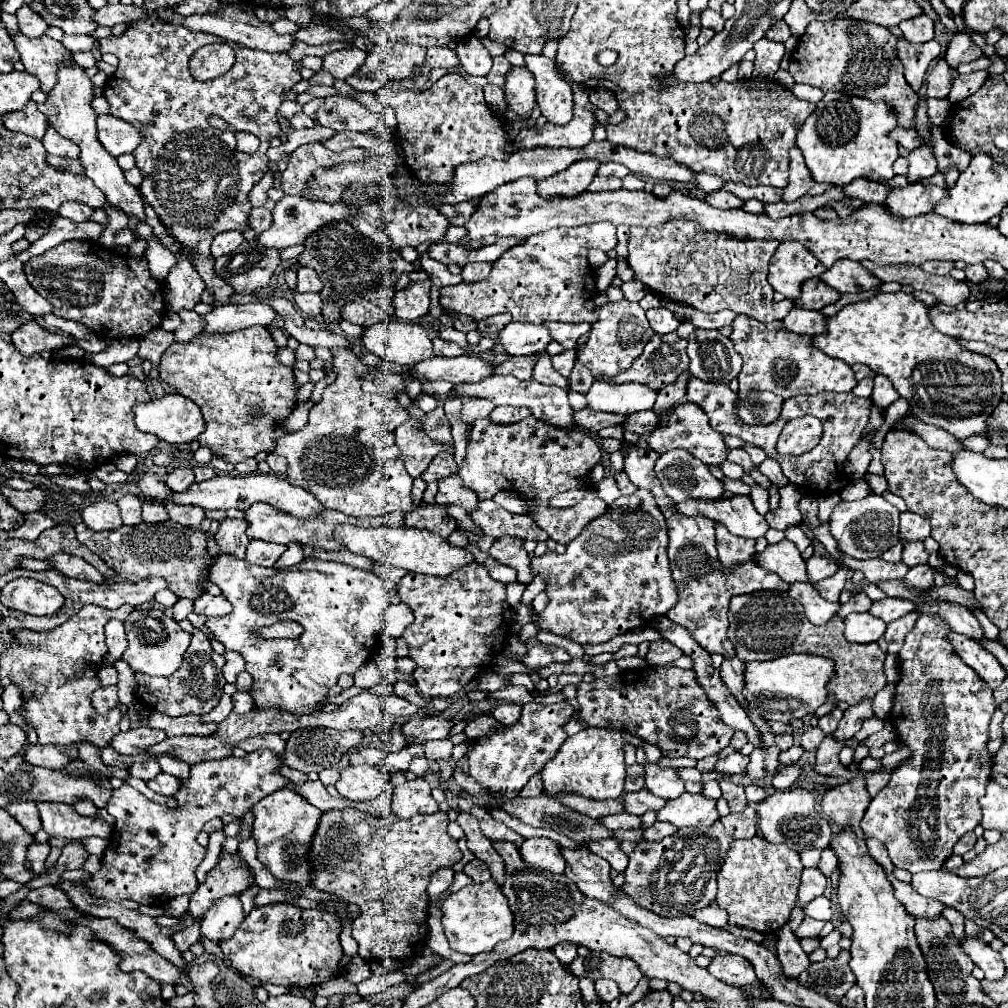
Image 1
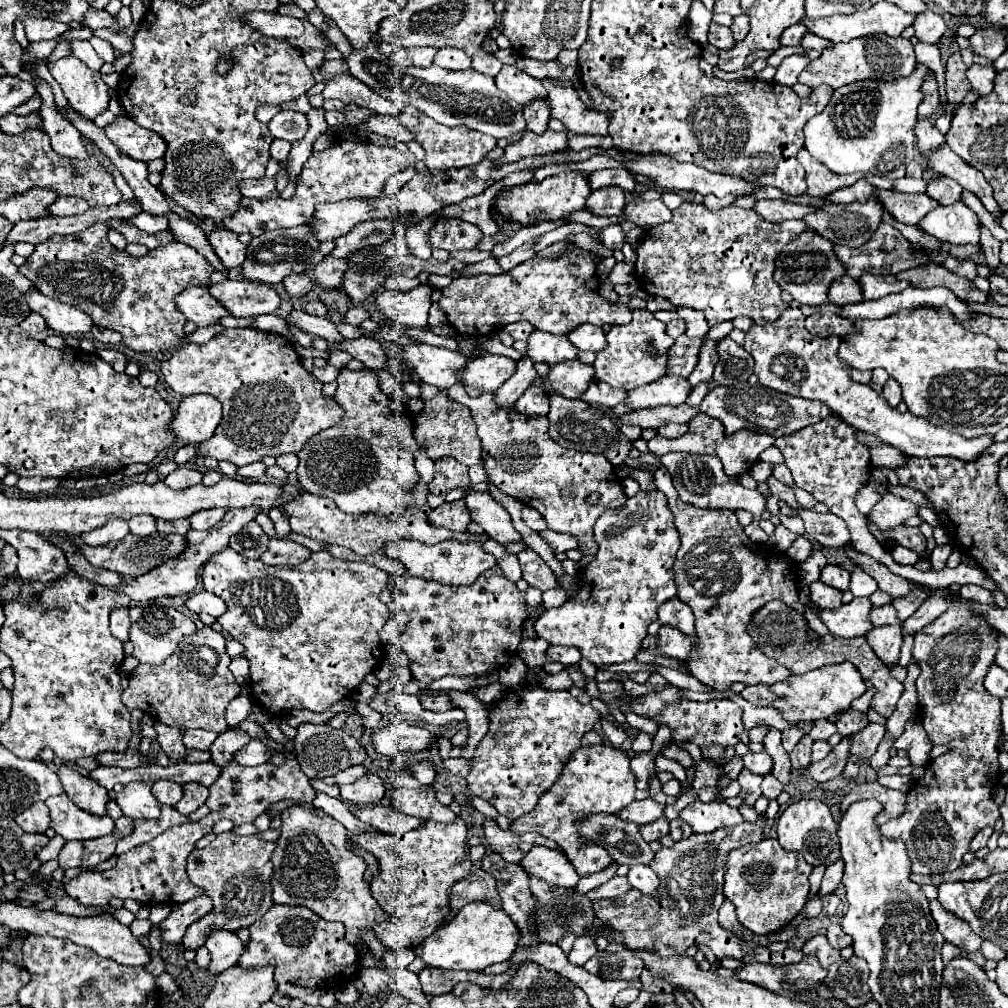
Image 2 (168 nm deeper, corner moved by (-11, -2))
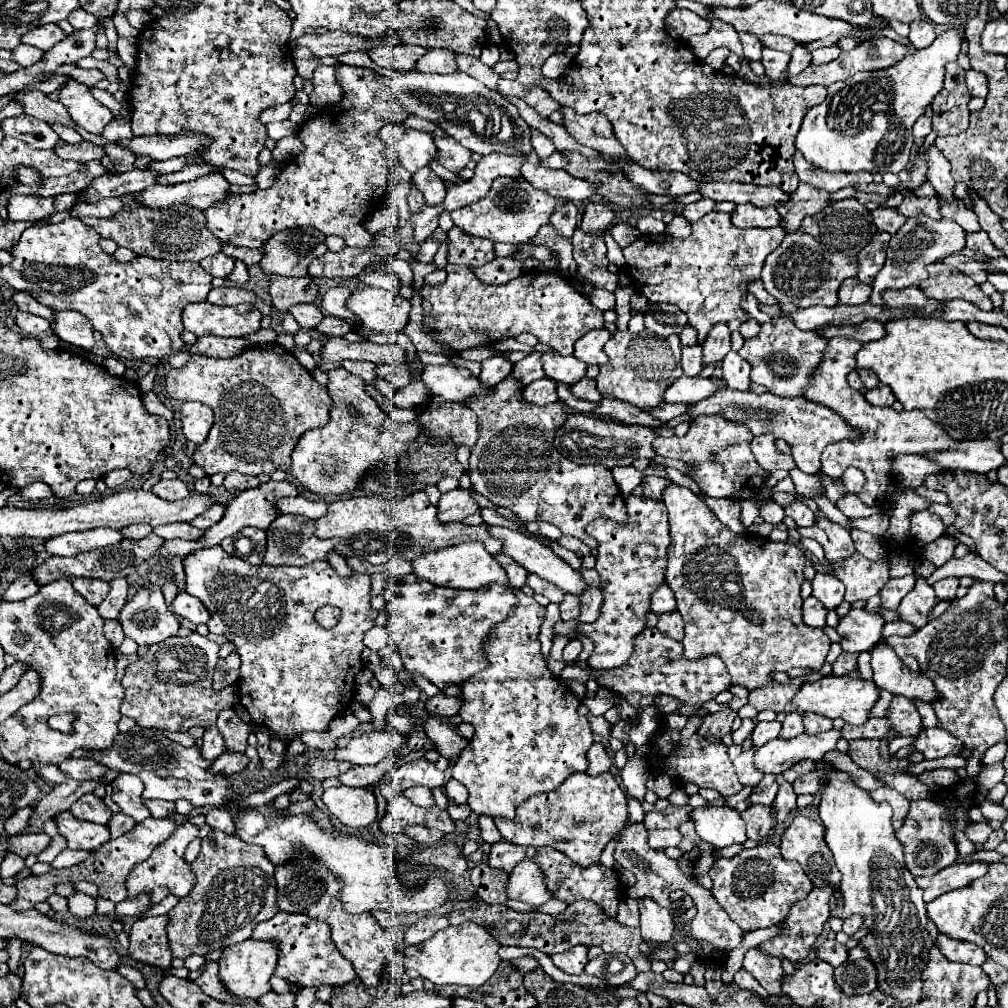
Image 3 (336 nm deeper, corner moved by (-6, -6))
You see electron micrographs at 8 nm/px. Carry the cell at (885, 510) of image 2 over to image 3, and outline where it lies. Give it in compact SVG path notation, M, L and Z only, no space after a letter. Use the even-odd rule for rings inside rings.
M921 510L911 518L911 536L925 544L941 538L945 530L947 526L943 524L943 520L937 514L931 514L931 510Z

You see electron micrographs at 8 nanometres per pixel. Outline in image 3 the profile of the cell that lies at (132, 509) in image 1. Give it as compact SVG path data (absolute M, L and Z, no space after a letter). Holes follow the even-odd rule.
M131 524L131 526L127 526L127 528L121 530L121 534L125 538L131 538L131 540L141 540L141 538L145 538L151 532L153 532L153 528L147 526L147 524Z

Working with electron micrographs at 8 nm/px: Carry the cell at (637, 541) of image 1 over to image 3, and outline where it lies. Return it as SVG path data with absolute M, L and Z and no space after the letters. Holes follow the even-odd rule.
M631 494L625 498L625 504L629 512L627 524L617 524L613 520L599 518L587 526L587 534L599 542L595 570L601 574L601 580L605 580L605 602L599 620L593 624L579 624L577 620L561 620L555 624L557 634L575 638L575 628L579 628L585 636L593 640L595 650L589 656L589 666L593 668L613 668L623 664L631 656L633 640L645 628L649 596L665 582L667 546L671 544L671 536L667 530L669 522L663 502Z

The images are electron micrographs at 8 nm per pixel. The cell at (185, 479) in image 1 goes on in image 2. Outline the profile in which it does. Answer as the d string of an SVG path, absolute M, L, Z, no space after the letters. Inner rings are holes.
M180 466L176 468L172 474L166 476L164 484L170 486L172 490L184 490L188 486L194 486L194 484L200 484L202 482L202 474L196 472L196 470L190 470L186 466Z

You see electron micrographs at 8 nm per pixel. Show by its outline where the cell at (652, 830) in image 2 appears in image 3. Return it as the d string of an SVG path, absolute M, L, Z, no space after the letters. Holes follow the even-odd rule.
M649 830L649 844L653 850L665 850L669 846L679 846L683 836L679 830Z

